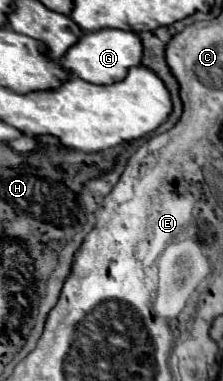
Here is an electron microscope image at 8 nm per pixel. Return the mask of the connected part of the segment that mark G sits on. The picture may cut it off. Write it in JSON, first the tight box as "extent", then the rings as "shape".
{"extent":[59,28,141,84],"shape":[[[105,28],[97,32],[87,32],[79,38],[75,46],[59,60],[61,68],[75,78],[91,84],[115,84],[127,76],[127,70],[141,64],[141,40],[135,32]]]}

